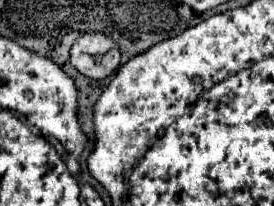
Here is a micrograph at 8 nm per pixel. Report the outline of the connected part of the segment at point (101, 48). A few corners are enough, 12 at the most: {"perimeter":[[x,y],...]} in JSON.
{"perimeter":[[102,32],[74,42],[70,62],[104,80],[120,66],[120,46]]}

